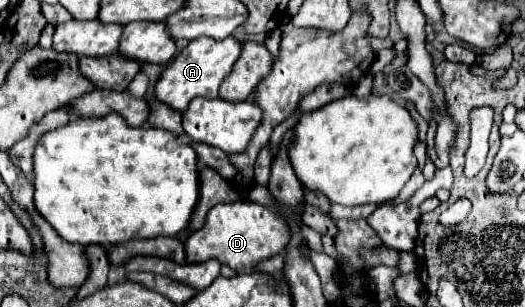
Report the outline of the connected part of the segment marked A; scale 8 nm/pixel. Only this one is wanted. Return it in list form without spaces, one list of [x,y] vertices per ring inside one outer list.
[[[227,37],[223,41],[217,39],[193,39],[161,73],[157,85],[155,85],[155,95],[159,101],[167,103],[173,109],[185,111],[189,101],[195,97],[205,97],[205,99],[215,99],[217,89],[223,83],[223,79],[231,73],[235,61],[241,55],[243,41],[235,37]]]

